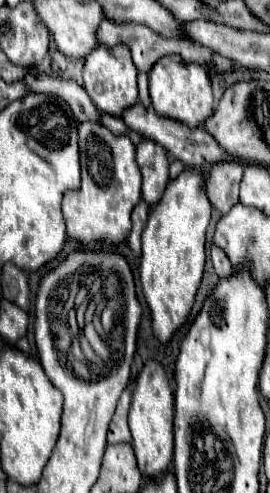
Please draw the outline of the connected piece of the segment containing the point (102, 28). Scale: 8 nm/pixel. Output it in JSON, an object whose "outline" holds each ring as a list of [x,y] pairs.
{"outline":[[[103,21],[97,29],[97,39],[99,43],[105,43],[105,45],[117,45],[117,43],[123,43],[125,39],[121,39],[123,27],[119,23],[113,23],[113,21]]]}

